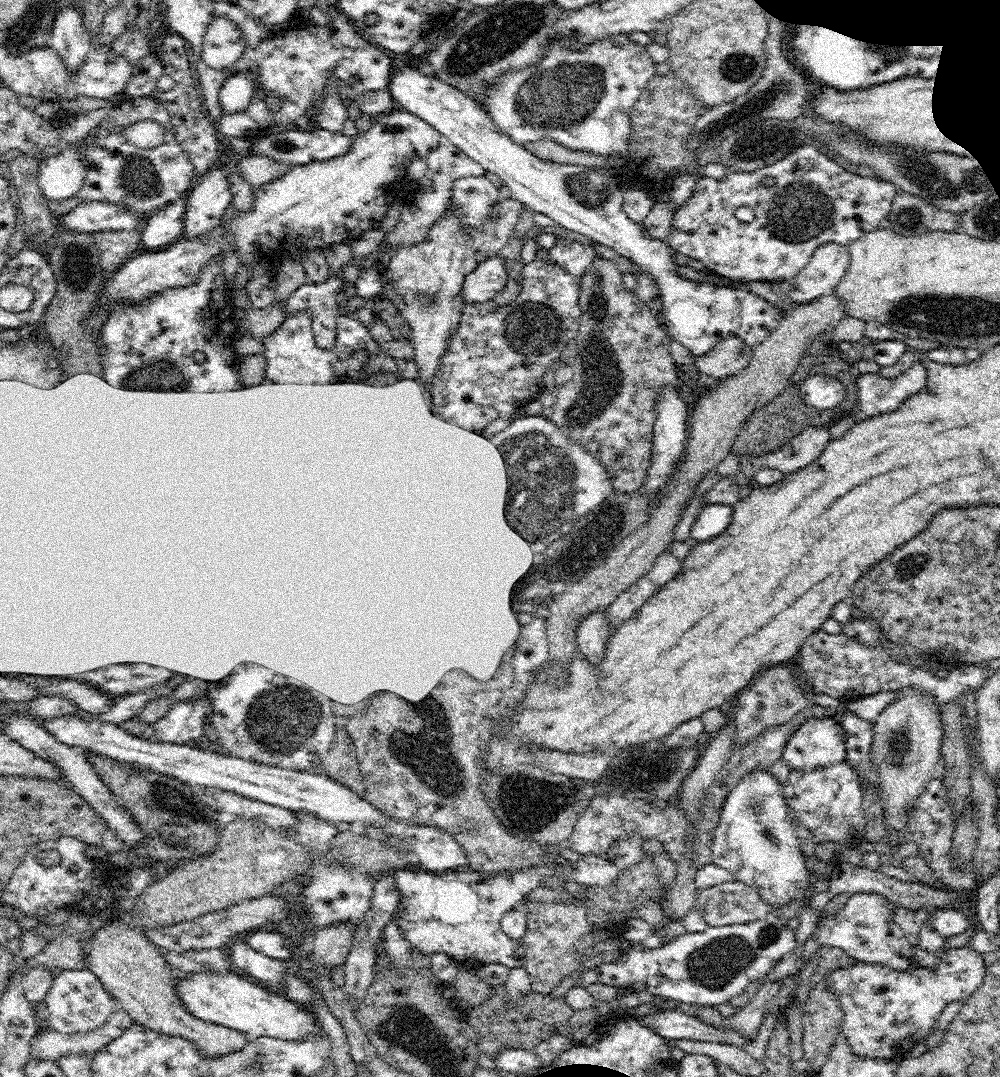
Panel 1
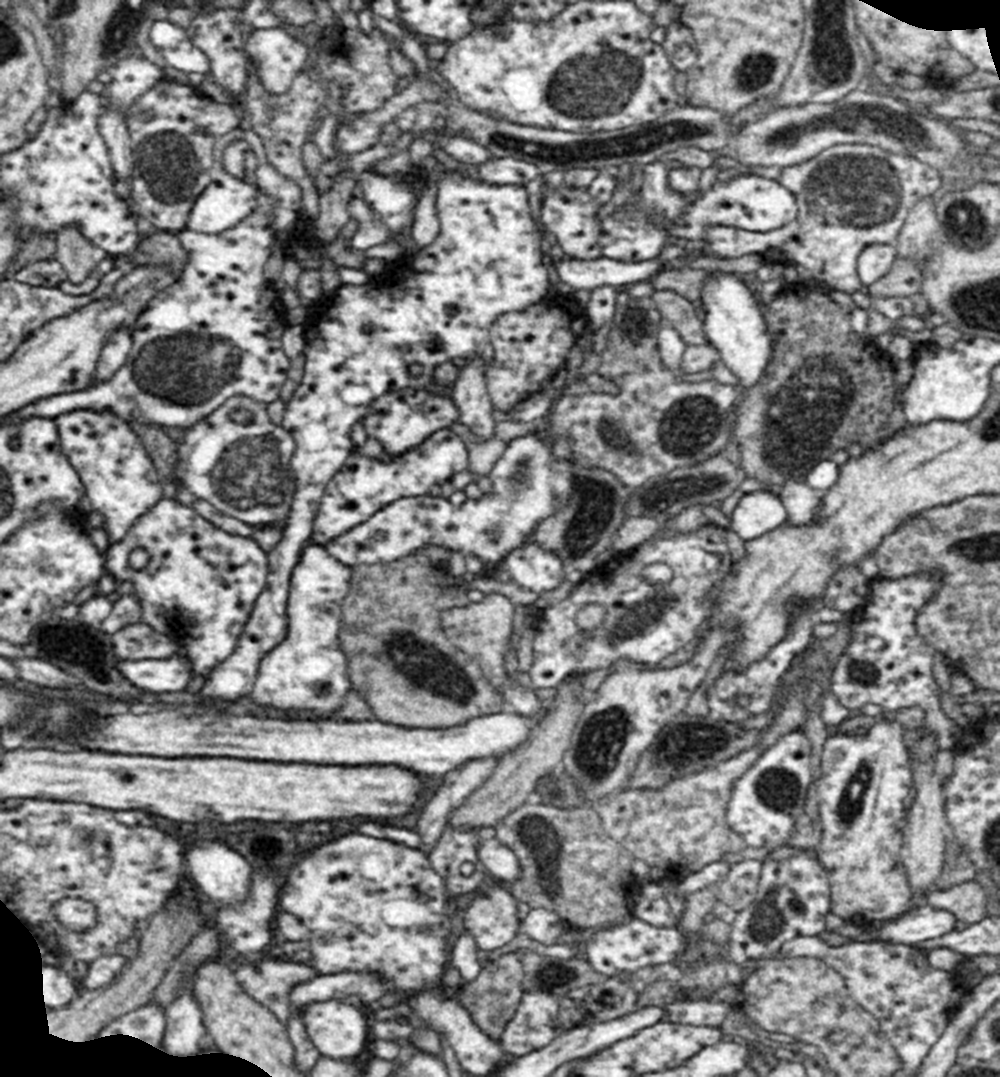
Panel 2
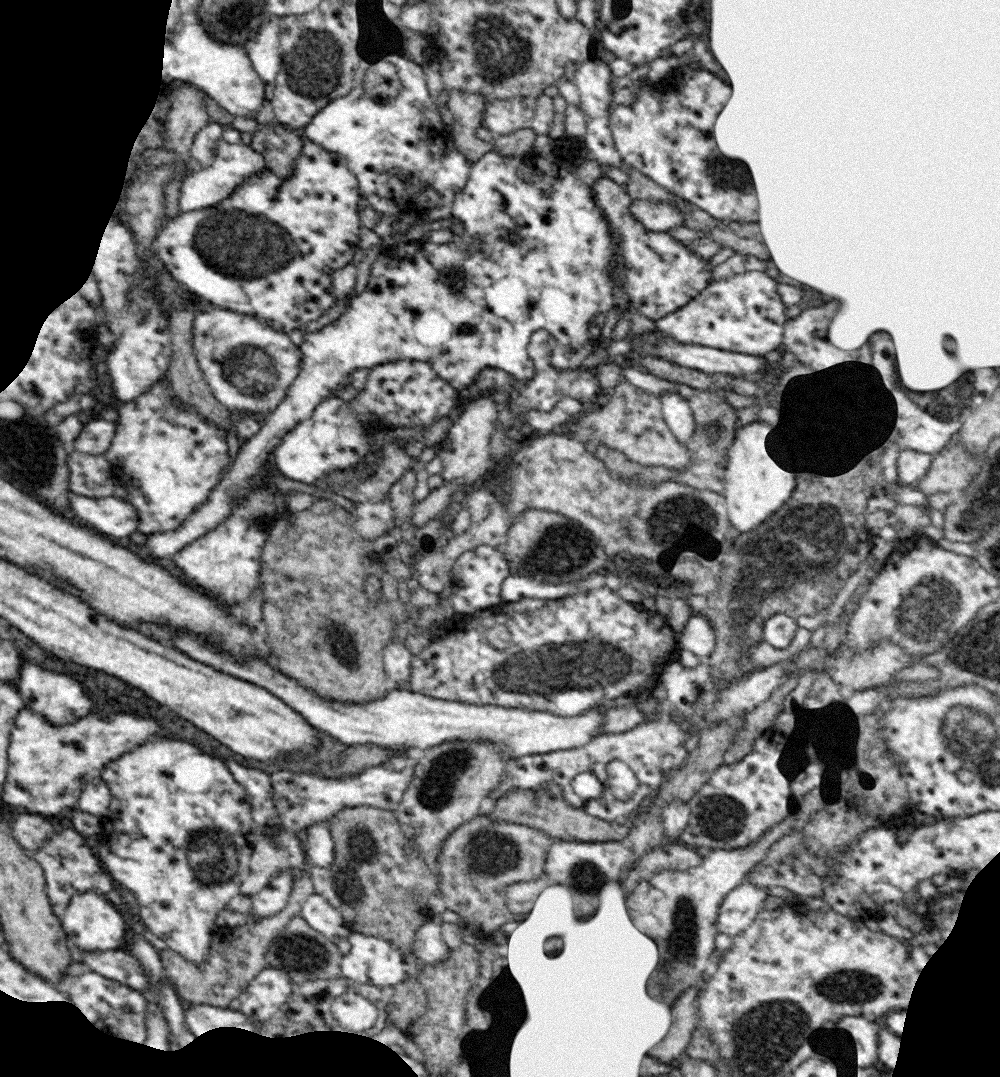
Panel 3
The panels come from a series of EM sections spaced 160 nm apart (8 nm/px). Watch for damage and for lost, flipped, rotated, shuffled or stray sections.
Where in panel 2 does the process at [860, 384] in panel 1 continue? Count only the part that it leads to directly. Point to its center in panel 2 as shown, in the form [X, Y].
[948, 385]

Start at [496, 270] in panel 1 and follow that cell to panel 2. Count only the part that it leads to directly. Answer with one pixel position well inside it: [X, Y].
[576, 273]

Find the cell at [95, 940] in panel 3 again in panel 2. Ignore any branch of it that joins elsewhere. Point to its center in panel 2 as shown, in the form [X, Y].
[338, 1029]

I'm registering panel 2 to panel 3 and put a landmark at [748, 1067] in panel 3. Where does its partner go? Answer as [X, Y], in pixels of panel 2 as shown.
[999, 886]

